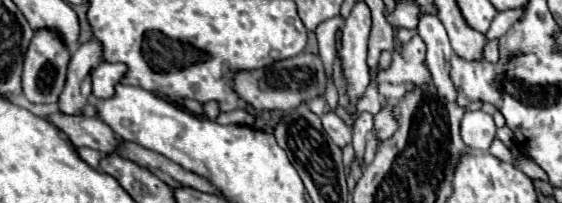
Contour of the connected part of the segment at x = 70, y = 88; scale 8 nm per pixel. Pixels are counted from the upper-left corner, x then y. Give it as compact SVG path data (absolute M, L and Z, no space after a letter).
M90 40L88 44L82 44L74 50L70 64L68 64L68 76L64 90L58 98L58 112L66 116L82 116L90 104L92 86L90 86L90 74L102 60L102 48L96 40Z

